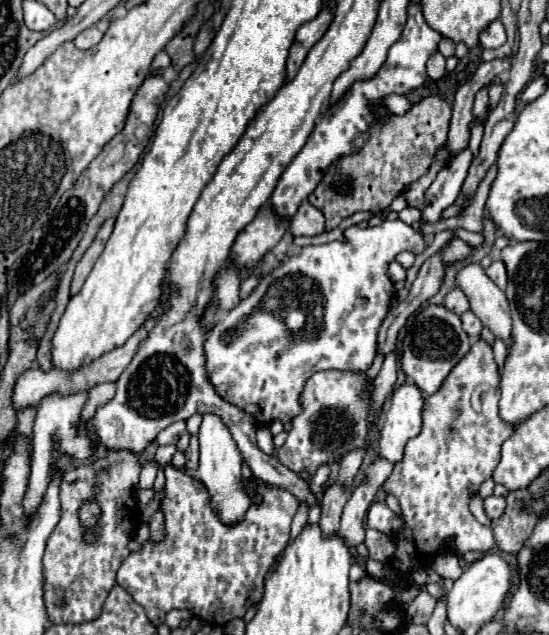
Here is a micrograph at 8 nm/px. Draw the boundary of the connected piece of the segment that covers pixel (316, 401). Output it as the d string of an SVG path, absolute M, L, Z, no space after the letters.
M326 370L316 372L308 382L300 396L304 412L292 420L292 430L284 446L278 450L278 460L294 470L308 470L310 474L324 462L334 462L338 456L354 448L366 448L368 438L372 436L372 428L368 428L368 402L372 400L372 392L366 390L364 374L356 372L338 372Z

